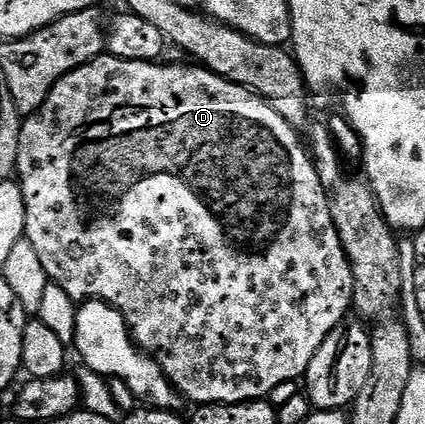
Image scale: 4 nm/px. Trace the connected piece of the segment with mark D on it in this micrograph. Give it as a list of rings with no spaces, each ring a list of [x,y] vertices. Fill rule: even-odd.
[[[103,53],[103,54],[101,54],[101,55],[99,55],[99,56],[98,56],[98,58],[97,58],[97,59],[93,59],[93,60],[92,60],[92,61],[88,61],[88,62],[87,62],[87,63],[85,63],[85,64],[84,64],[84,65],[80,65],[80,69],[72,69],[72,73],[68,73],[68,74],[67,74],[67,75],[66,75],[66,76],[65,76],[65,77],[64,77],[64,78],[63,78],[63,79],[61,79],[61,80],[60,80],[60,81],[56,81],[56,85],[55,85],[55,86],[54,86],[54,88],[53,88],[53,89],[51,89],[51,91],[50,91],[50,92],[49,92],[49,93],[48,93],[48,97],[47,97],[47,98],[46,98],[46,100],[45,100],[45,101],[44,101],[44,105],[40,105],[40,109],[39,109],[39,110],[38,110],[38,111],[37,111],[37,112],[36,112],[36,113],[35,113],[35,114],[34,114],[34,115],[27,115],[27,116],[25,116],[25,119],[24,119],[24,122],[23,122],[23,124],[22,124],[22,132],[21,132],[21,133],[20,133],[20,145],[19,145],[19,146],[18,146],[18,166],[17,166],[17,168],[16,168],[16,182],[17,182],[17,184],[18,184],[18,186],[19,186],[19,187],[21,187],[21,188],[22,188],[22,196],[23,196],[23,197],[24,197],[24,209],[25,209],[25,210],[26,210],[26,234],[25,234],[25,236],[24,236],[24,237],[25,237],[25,238],[26,238],[26,239],[27,239],[27,240],[28,240],[28,242],[29,242],[29,243],[30,243],[30,244],[31,244],[31,245],[32,245],[32,249],[36,249],[36,253],[40,253],[40,265],[44,265],[44,273],[45,273],[45,274],[46,274],[46,278],[47,278],[47,280],[49,280],[49,282],[52,282],[52,283],[54,283],[54,284],[56,284],[56,286],[60,286],[60,287],[61,287],[61,288],[62,288],[62,289],[64,289],[64,292],[65,292],[65,293],[68,293],[68,294],[70,294],[70,295],[71,295],[71,297],[72,297],[72,298],[73,298],[73,299],[74,299],[74,300],[75,300],[75,301],[89,301],[89,300],[92,300],[92,299],[98,299],[98,300],[100,300],[100,301],[101,301],[101,303],[107,303],[107,305],[108,305],[108,306],[109,306],[109,307],[115,307],[115,309],[117,309],[117,311],[119,311],[119,313],[120,313],[120,314],[122,314],[122,316],[123,316],[123,317],[124,317],[124,321],[125,321],[125,322],[126,322],[126,325],[127,325],[127,327],[129,327],[129,328],[130,328],[130,337],[131,337],[131,339],[133,339],[133,340],[134,340],[134,342],[135,342],[135,343],[137,343],[137,344],[138,344],[138,346],[139,346],[139,347],[141,347],[141,348],[142,348],[142,350],[143,350],[143,351],[145,351],[145,352],[146,352],[146,354],[147,354],[147,355],[149,355],[149,356],[151,356],[151,357],[153,357],[153,358],[154,358],[154,360],[155,360],[155,361],[156,361],[156,362],[158,362],[158,364],[160,364],[160,365],[161,365],[161,366],[162,366],[162,371],[163,371],[163,373],[165,373],[165,374],[166,374],[166,375],[167,375],[167,376],[168,376],[168,377],[169,377],[169,379],[170,379],[170,383],[171,383],[171,384],[172,384],[172,385],[173,385],[173,386],[174,386],[174,388],[176,388],[176,389],[177,389],[177,391],[178,391],[178,393],[179,393],[179,396],[181,396],[181,398],[182,398],[182,399],[183,399],[183,400],[186,400],[186,399],[191,399],[191,401],[192,401],[192,402],[194,402],[194,405],[233,405],[233,404],[235,404],[235,403],[252,403],[252,402],[255,402],[255,401],[262,401],[262,400],[265,400],[265,399],[266,399],[266,398],[267,398],[267,397],[268,397],[268,396],[269,396],[269,395],[270,395],[270,394],[271,394],[271,393],[272,393],[272,389],[276,389],[276,385],[284,385],[284,381],[298,381],[298,380],[301,380],[301,379],[302,379],[302,378],[303,378],[303,376],[305,376],[305,374],[306,374],[306,370],[307,370],[307,369],[308,369],[308,365],[309,365],[309,364],[310,364],[310,362],[311,362],[311,361],[312,361],[312,357],[316,357],[316,349],[320,349],[320,345],[324,345],[324,341],[325,341],[325,340],[326,340],[326,338],[327,338],[327,337],[328,337],[328,333],[332,333],[332,329],[336,329],[336,328],[337,328],[337,327],[338,327],[338,326],[339,326],[339,325],[341,325],[341,324],[342,324],[342,323],[343,323],[343,321],[344,321],[344,320],[345,320],[345,319],[346,319],[346,318],[347,318],[347,316],[349,316],[349,315],[346,315],[346,314],[348,314],[348,313],[349,313],[349,314],[351,314],[351,311],[352,311],[352,308],[353,308],[353,305],[354,305],[354,278],[353,278],[353,277],[352,277],[352,265],[351,265],[351,264],[350,264],[350,262],[349,262],[349,261],[348,261],[348,257],[347,257],[347,256],[346,256],[346,253],[345,253],[345,251],[344,251],[344,245],[343,245],[343,244],[342,244],[342,242],[341,242],[341,241],[340,241],[340,233],[336,233],[336,225],[335,225],[335,224],[334,224],[334,222],[333,222],[333,221],[332,221],[332,209],[328,209],[328,197],[327,197],[327,196],[326,196],[326,190],[325,190],[325,189],[324,189],[324,185],[320,185],[320,177],[319,177],[319,176],[318,176],[318,174],[317,174],[317,173],[316,173],[316,169],[315,169],[315,168],[314,168],[314,161],[313,161],[313,159],[311,159],[311,157],[310,157],[310,152],[309,152],[309,150],[308,150],[308,147],[307,147],[307,144],[306,144],[306,143],[305,143],[305,142],[303,142],[303,140],[302,140],[302,143],[301,143],[301,141],[300,141],[300,140],[298,140],[298,135],[299,135],[299,132],[298,132],[298,131],[297,131],[297,130],[296,130],[296,128],[295,128],[295,127],[293,127],[293,126],[292,126],[292,125],[288,125],[288,121],[284,121],[284,117],[282,117],[282,116],[281,116],[281,115],[280,115],[280,113],[276,113],[276,109],[275,109],[275,108],[274,108],[274,106],[273,106],[273,105],[271,105],[271,104],[270,104],[270,103],[268,103],[268,102],[266,102],[266,100],[265,100],[265,99],[261,99],[261,97],[259,97],[259,96],[258,96],[258,95],[255,95],[255,94],[254,94],[254,92],[253,92],[253,91],[250,91],[250,90],[249,90],[249,89],[247,89],[247,88],[246,88],[246,87],[241,87],[241,85],[240,85],[240,84],[238,84],[238,83],[233,83],[233,82],[232,82],[232,81],[228,81],[228,80],[227,80],[227,79],[225,79],[225,78],[224,78],[224,77],[220,77],[220,76],[219,76],[219,75],[213,75],[213,74],[212,74],[212,72],[211,72],[211,71],[208,71],[208,70],[206,70],[206,68],[205,68],[205,67],[203,67],[203,66],[201,66],[201,65],[189,65],[189,66],[190,66],[190,67],[169,67],[169,65],[168,65],[168,64],[166,64],[166,61],[159,61],[159,62],[157,62],[157,63],[145,63],[145,62],[144,62],[144,61],[128,61],[128,60],[127,60],[127,59],[121,59],[121,58],[120,58],[120,57],[116,57],[116,56],[115,56],[115,55],[111,55],[111,54],[109,54],[109,53]]]

